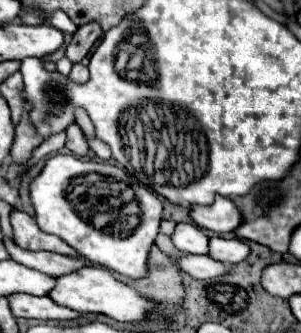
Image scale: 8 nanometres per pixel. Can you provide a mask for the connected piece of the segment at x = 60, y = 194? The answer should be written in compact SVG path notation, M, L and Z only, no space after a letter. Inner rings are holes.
M73 154L51 156L45 162L41 174L33 178L29 184L31 202L35 208L35 220L39 228L43 228L43 232L59 236L73 250L77 250L83 258L91 260L93 264L105 266L129 278L143 278L143 274L147 274L149 248L159 232L161 210L163 210L161 198L153 190L137 182L133 184L135 196L131 202L125 202L121 196L97 198L97 196L91 196L89 192L83 192L77 198L69 196L73 180L81 176L79 170L93 172L93 168L107 168L107 166L109 164L97 164L93 160L79 160ZM81 216L105 216L105 222L97 220L95 224L93 220L83 220Z

